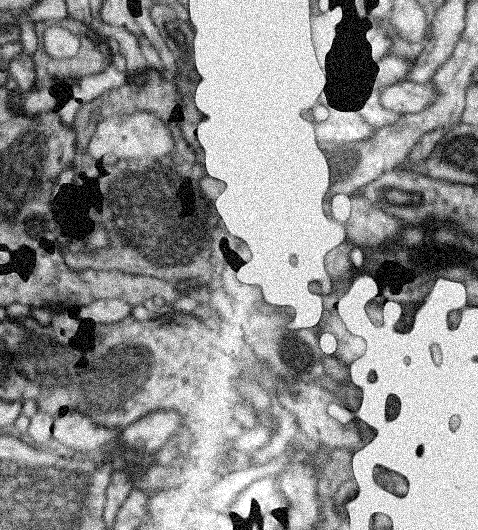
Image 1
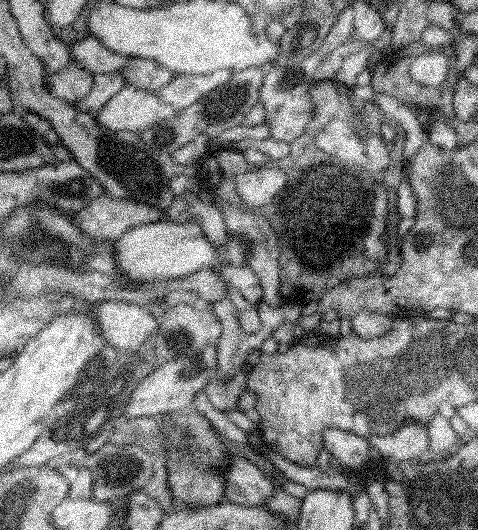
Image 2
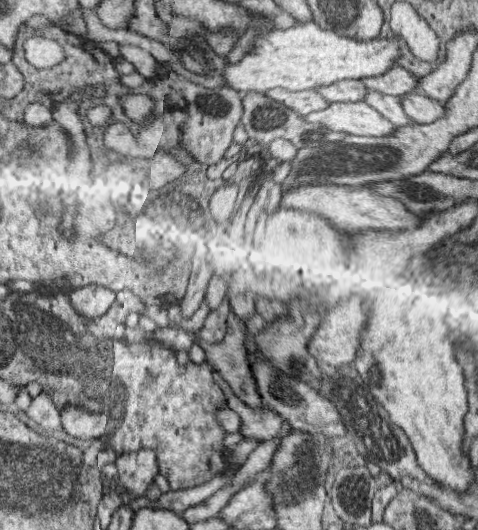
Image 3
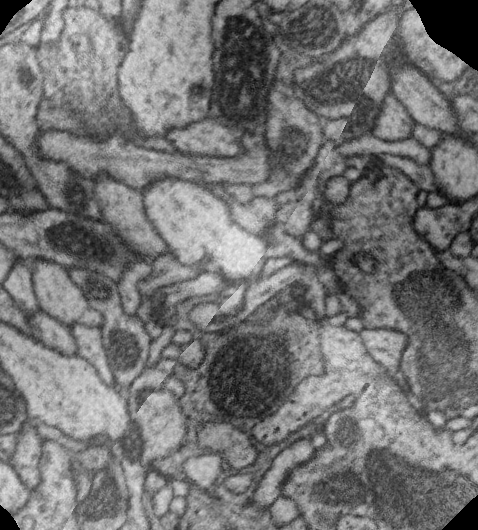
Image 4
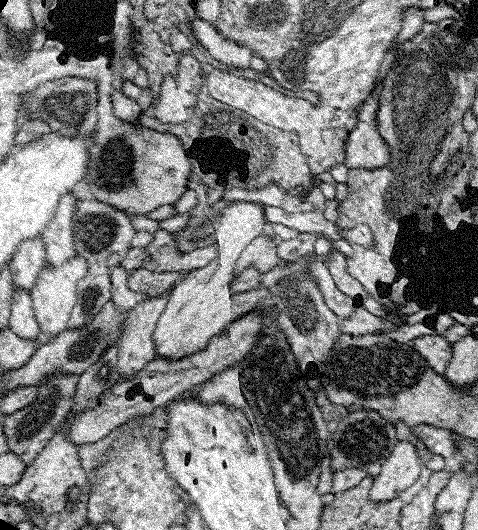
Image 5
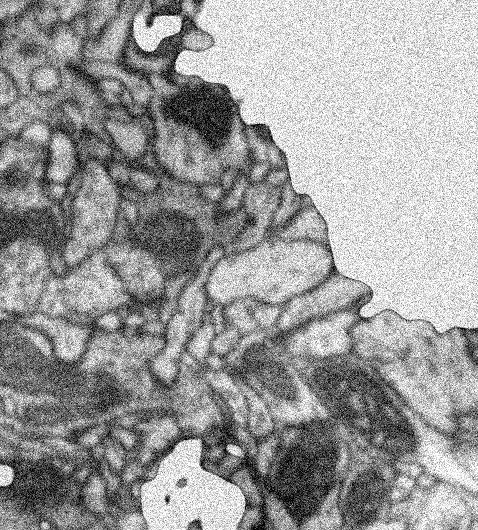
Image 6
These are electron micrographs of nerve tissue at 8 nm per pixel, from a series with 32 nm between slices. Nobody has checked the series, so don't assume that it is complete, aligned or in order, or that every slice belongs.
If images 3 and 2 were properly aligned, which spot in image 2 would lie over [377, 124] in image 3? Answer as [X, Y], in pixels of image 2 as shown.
[113, 112]

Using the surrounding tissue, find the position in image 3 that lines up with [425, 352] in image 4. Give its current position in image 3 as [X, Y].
[63, 330]

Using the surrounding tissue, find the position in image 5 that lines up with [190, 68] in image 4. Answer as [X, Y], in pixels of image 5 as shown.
[250, 475]

